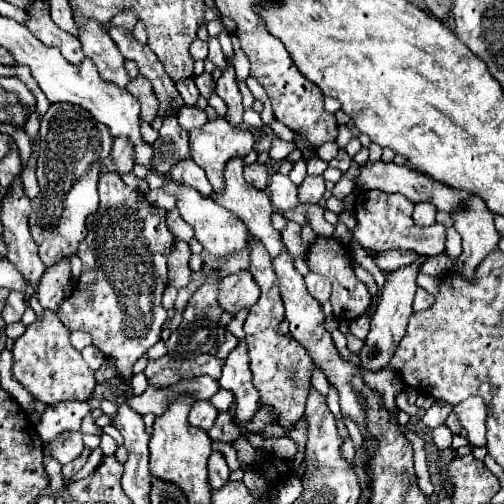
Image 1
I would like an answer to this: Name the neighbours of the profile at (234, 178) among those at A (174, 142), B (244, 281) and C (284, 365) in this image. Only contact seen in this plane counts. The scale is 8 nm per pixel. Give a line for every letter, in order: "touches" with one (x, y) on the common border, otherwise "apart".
A: apart
B: apart
C: touches (262, 244)

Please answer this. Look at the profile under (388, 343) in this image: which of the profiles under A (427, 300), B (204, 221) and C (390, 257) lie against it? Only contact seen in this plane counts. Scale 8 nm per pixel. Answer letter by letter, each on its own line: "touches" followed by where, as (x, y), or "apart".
A: touches (413, 299)
B: apart
C: touches (406, 266)

